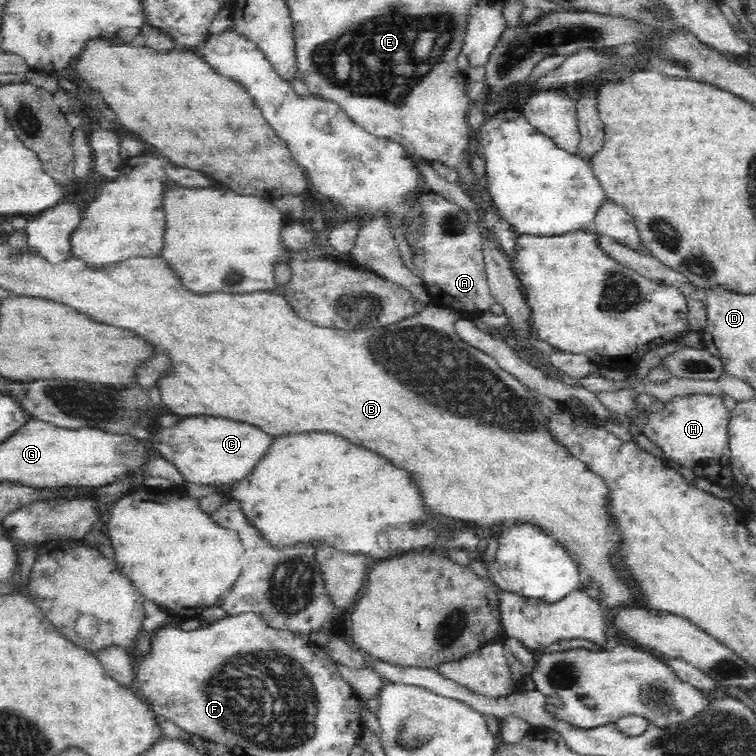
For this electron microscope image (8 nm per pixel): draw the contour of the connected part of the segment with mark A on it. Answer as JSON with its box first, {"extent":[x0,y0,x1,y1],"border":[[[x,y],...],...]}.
{"extent":[407,192,505,317],"border":[[[427,192],[422,194],[419,203],[426,213],[425,227],[407,239],[409,246],[417,252],[411,272],[422,277],[431,304],[457,308],[472,317],[485,311],[505,314],[504,307],[489,289],[484,255],[481,253],[483,233],[480,225],[470,221],[466,211],[445,196]]]}

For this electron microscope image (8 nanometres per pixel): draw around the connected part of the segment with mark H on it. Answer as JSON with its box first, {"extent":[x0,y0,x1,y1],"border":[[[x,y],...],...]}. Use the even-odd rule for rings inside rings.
{"extent":[642,394,736,488],"border":[[[691,394],[676,397],[667,403],[663,412],[652,412],[642,433],[662,452],[662,456],[677,466],[690,468],[693,474],[731,488],[736,486],[730,469],[731,450],[728,427],[731,412],[721,396],[711,394]]]}

